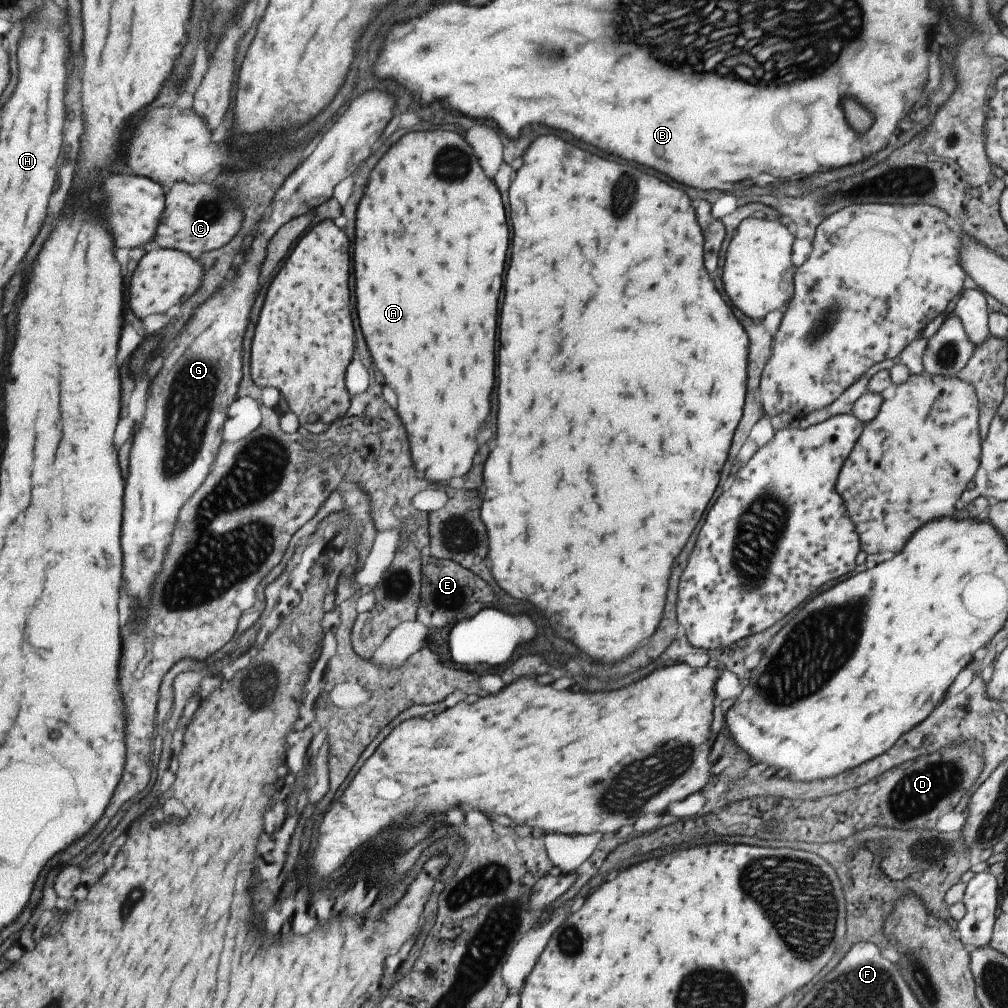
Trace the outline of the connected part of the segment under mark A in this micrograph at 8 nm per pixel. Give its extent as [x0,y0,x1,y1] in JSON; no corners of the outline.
[353,130,509,487]

